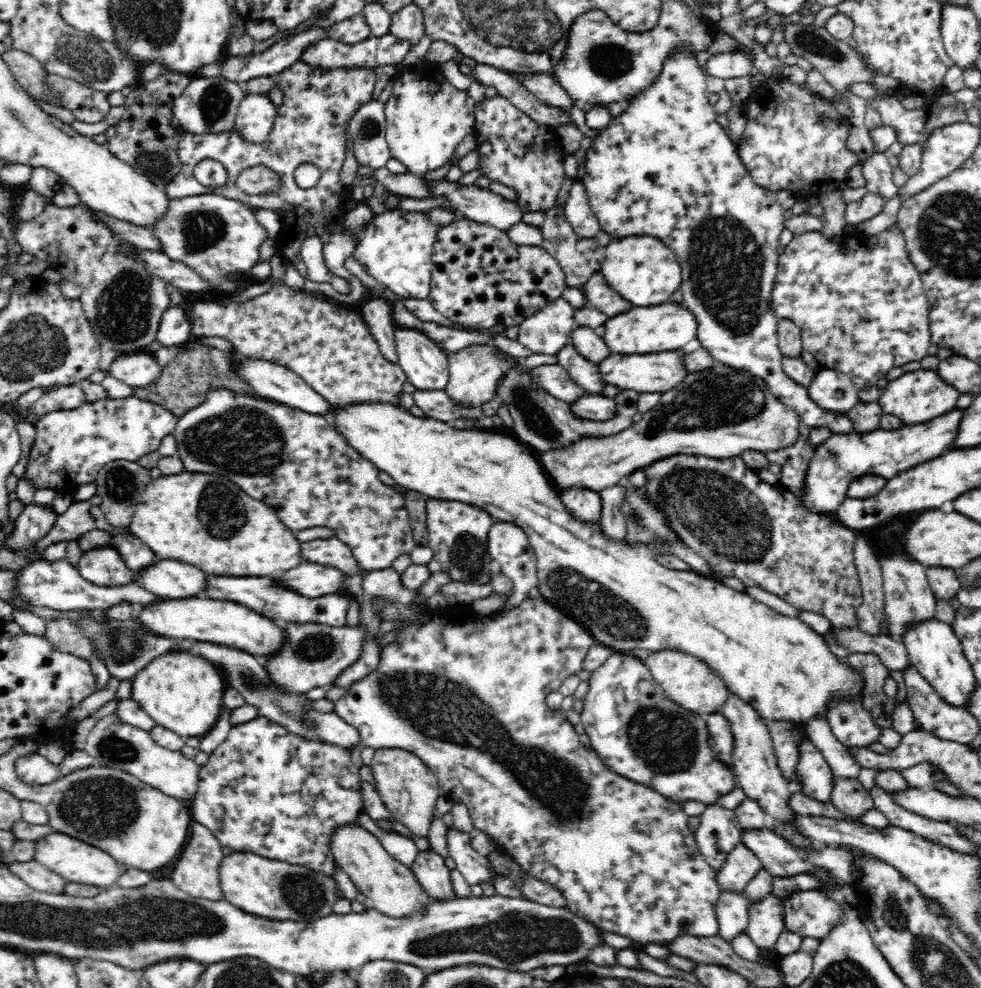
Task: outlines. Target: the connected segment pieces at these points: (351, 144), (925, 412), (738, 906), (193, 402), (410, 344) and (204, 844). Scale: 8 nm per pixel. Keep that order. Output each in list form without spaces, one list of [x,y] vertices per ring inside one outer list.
[[[379,99],[368,100],[348,116],[344,130],[346,151],[351,150],[358,166],[371,169],[384,168],[392,158],[386,140],[387,120],[385,103]]]
[[[923,368],[904,373],[888,382],[886,387],[880,391],[878,403],[882,407],[883,414],[898,416],[906,425],[922,424],[942,416],[942,412],[950,412],[956,408],[961,394],[957,388],[944,382],[937,370]]]
[[[726,891],[716,901],[716,918],[719,934],[732,944],[734,938],[744,934],[749,925],[748,904],[750,900],[741,892]]]
[[[191,335],[181,345],[180,352],[163,366],[160,378],[146,388],[133,389],[133,396],[159,404],[178,417],[188,409],[196,408],[196,405],[204,400],[206,392],[212,388],[218,388],[218,386],[229,388],[237,394],[252,396],[252,387],[232,371],[232,367],[228,363],[228,351],[204,346],[195,335]]]
[[[397,328],[396,355],[406,380],[416,389],[444,391],[449,378],[448,353],[417,329]]]
[[[192,821],[189,838],[185,842],[178,861],[170,874],[170,879],[174,884],[188,892],[194,898],[204,898],[208,900],[222,899],[222,889],[220,889],[220,879],[218,879],[218,868],[220,862],[224,860],[222,844],[214,836],[214,833],[203,824]]]

